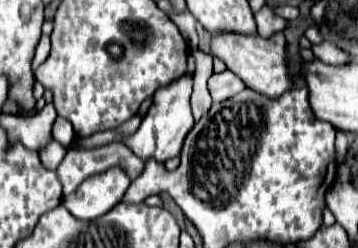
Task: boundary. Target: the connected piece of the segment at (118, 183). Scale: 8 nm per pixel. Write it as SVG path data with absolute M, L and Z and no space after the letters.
M121 168L89 176L83 186L63 198L63 206L79 220L95 220L107 214L129 188L131 180Z

